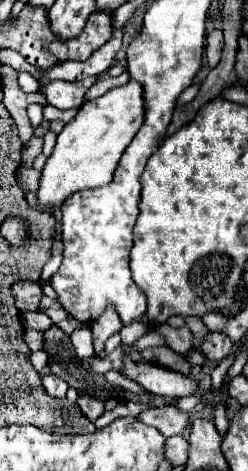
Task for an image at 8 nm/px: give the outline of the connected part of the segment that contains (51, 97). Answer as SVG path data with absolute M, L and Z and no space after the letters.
M87 77L83 81L51 81L43 93L47 95L47 103L57 107L57 109L79 109L83 105L83 95L87 93L87 89L97 81L97 77Z

